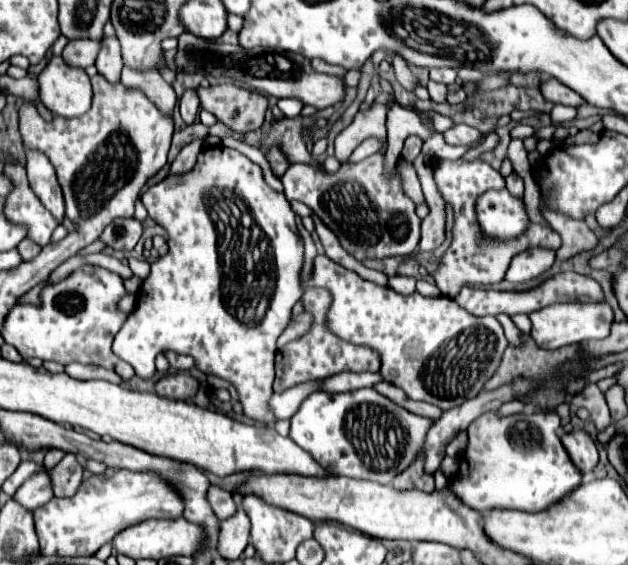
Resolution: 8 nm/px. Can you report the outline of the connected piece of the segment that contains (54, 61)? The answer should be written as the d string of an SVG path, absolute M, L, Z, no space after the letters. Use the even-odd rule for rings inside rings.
M51 57L39 73L41 103L57 117L79 117L91 109L91 81L83 69L69 67L61 57Z

